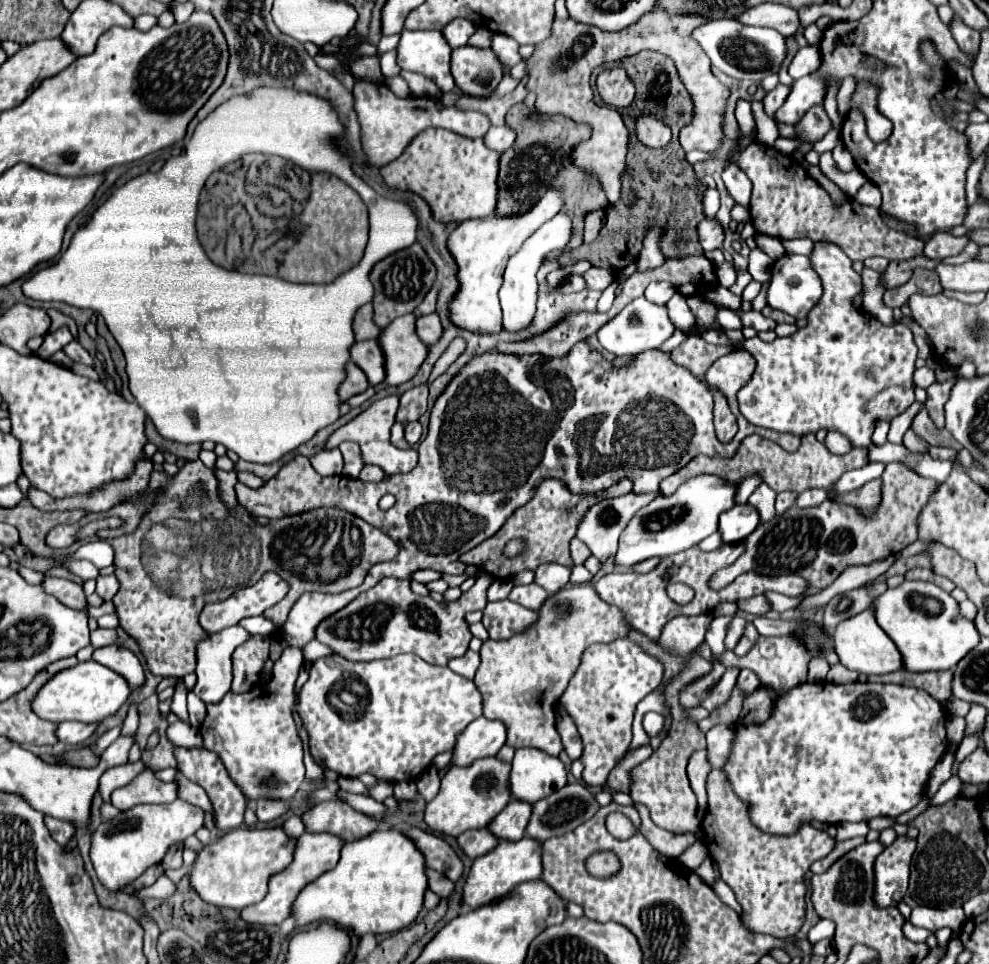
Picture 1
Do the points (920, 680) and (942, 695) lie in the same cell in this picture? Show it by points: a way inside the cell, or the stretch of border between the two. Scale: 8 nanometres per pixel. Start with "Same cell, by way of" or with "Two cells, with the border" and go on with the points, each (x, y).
Same cell, by way of (934, 685)

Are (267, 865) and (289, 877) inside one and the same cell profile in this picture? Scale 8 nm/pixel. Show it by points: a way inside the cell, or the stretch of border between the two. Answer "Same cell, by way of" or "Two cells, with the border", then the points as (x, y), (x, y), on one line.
Two cells, with the border (241, 911), (248, 906), (252, 906), (252, 904), (261, 902), (268, 895), (270, 878), (292, 863), (297, 839)

